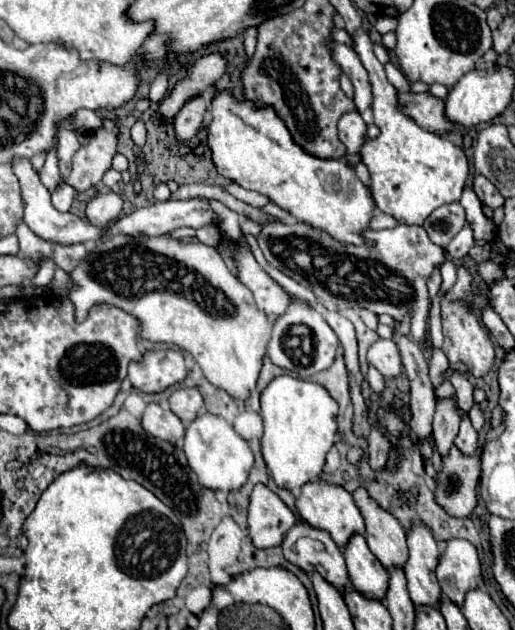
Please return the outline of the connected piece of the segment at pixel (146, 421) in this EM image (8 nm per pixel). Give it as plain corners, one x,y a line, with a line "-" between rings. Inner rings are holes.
148,404
142,414
142,428
152,434
154,438
166,440
176,444
180,438
184,438
184,426
176,414
170,410
162,410
158,404

